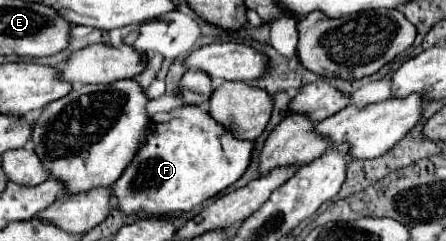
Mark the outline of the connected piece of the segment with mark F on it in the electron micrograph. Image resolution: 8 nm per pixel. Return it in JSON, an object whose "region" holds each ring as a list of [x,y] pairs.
{"region":[[[181,106],[159,112],[151,118],[145,142],[137,150],[129,168],[113,184],[117,210],[123,214],[147,212],[153,216],[171,216],[191,212],[237,182],[249,166],[253,142],[235,142],[233,134],[217,126],[207,110],[199,106]]]}

